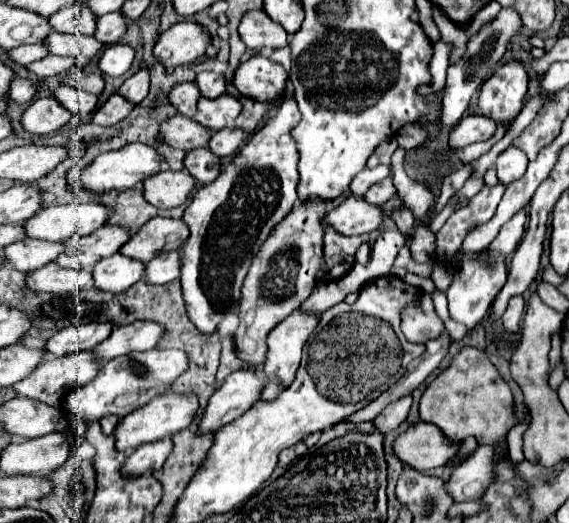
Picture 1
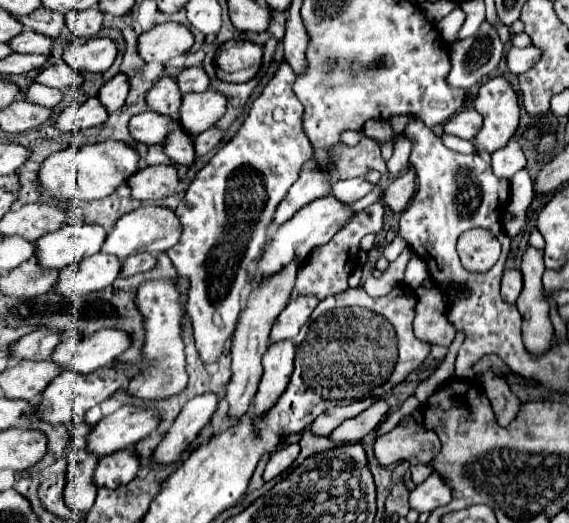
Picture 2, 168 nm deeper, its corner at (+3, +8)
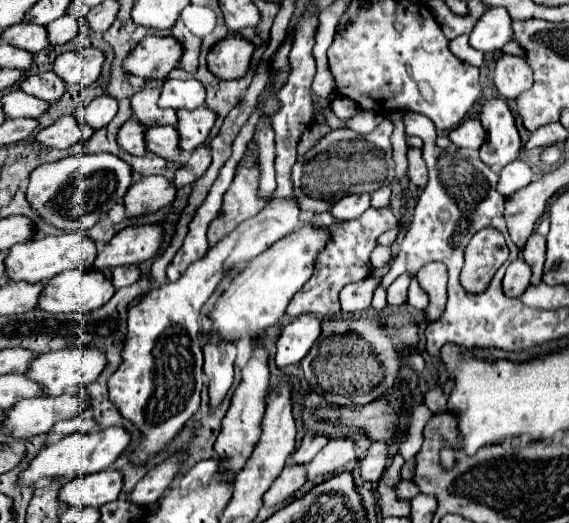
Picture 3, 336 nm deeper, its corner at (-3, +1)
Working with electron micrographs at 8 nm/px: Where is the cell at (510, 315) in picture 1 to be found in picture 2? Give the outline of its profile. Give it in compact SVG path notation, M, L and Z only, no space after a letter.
M506 269L502 275L502 299L514 305L520 291L522 291L522 273L518 269Z

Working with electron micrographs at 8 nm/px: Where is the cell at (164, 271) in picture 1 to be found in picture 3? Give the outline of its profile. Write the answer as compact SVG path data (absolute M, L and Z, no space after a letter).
M132 264L130 266L116 266L116 268L112 268L112 276L110 276L114 288L130 286L138 278L140 278L140 270L138 270L138 266L132 266Z

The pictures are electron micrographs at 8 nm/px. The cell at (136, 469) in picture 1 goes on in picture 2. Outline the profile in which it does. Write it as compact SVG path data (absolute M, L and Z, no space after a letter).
M122 449L112 453L110 457L100 457L94 473L96 487L114 489L120 485L128 485L140 469L140 455L134 449Z

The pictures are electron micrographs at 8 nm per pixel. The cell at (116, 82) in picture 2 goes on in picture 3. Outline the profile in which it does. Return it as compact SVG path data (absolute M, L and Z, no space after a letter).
M104 94L94 98L90 104L78 108L74 116L78 118L80 124L88 124L92 130L98 130L98 128L104 128L114 118L116 112L118 112L116 100Z

